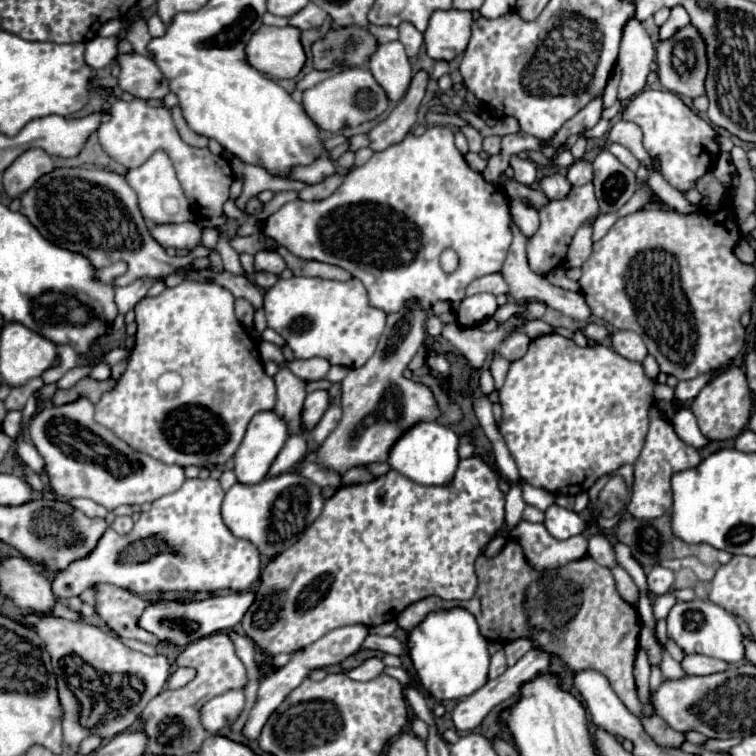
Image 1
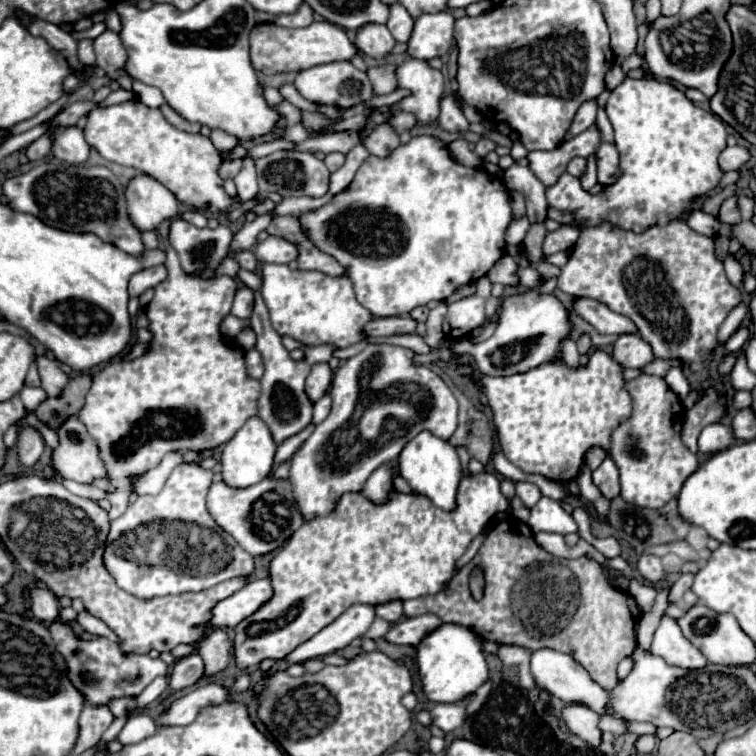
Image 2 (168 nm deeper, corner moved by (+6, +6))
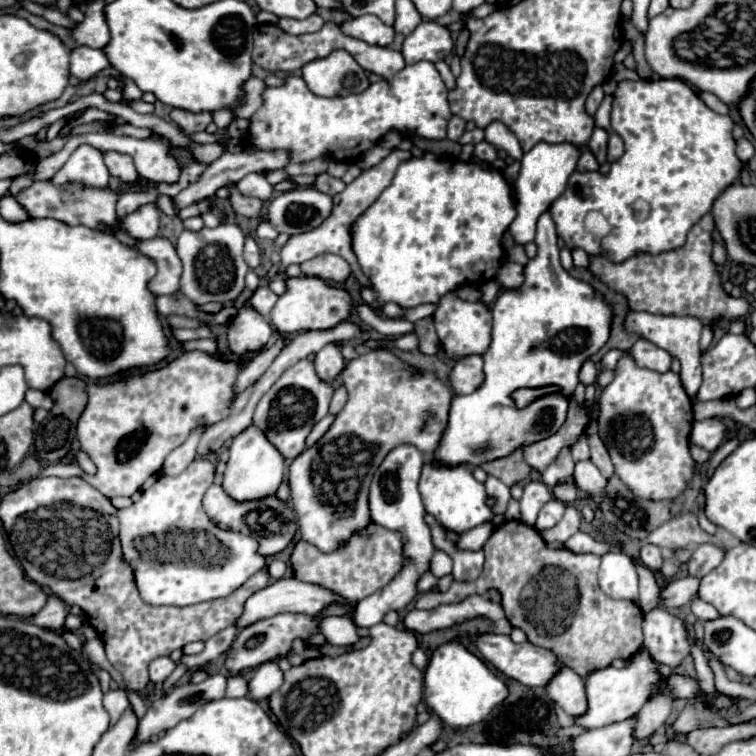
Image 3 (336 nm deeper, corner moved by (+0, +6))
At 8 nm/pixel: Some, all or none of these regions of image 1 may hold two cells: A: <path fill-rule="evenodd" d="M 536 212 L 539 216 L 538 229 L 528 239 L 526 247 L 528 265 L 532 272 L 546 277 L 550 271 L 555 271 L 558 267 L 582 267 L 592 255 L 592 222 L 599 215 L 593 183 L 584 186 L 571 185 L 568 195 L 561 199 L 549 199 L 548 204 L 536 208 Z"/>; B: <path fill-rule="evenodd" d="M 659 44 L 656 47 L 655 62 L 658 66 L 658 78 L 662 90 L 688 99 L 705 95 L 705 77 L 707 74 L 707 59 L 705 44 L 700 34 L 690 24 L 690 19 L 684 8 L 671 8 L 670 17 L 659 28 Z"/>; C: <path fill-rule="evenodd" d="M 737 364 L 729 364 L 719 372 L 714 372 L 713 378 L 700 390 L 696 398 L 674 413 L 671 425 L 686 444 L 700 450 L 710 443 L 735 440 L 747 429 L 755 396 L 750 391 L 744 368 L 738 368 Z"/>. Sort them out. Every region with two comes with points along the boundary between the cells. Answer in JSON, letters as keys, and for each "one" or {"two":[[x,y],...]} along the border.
{"A":{"two":[[591,223],[586,222],[573,235],[572,241],[567,248],[564,266]]},"B":{"two":[[689,24],[684,25],[668,39],[660,41]]},"C":{"two":[[687,405],[695,417],[699,431],[710,442]]}}

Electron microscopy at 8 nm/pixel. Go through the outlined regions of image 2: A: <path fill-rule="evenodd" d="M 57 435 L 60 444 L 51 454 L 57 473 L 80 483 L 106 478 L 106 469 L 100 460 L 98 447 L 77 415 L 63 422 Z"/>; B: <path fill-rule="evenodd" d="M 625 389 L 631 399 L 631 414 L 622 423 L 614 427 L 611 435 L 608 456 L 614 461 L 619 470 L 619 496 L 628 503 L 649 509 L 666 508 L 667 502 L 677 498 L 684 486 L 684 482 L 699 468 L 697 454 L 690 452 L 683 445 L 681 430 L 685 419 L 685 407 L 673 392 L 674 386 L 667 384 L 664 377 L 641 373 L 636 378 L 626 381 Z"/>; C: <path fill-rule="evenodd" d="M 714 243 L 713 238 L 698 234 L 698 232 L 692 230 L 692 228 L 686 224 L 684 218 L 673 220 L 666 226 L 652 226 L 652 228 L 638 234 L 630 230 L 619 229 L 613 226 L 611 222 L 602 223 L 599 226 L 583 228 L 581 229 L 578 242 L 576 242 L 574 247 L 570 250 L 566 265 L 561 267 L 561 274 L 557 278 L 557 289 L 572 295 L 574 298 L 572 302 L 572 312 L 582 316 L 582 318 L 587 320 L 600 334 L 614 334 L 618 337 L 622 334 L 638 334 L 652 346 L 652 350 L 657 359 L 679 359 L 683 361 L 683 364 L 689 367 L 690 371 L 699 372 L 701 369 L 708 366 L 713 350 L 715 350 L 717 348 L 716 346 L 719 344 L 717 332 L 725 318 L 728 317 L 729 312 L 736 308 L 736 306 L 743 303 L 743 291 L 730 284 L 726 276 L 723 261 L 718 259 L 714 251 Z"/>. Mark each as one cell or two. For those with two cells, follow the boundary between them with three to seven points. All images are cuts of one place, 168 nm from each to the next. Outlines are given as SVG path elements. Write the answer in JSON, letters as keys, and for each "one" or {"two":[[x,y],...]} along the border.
{"A":"one","B":"one","C":{"two":[[574,298],[576,296],[592,297],[614,311],[627,315],[636,324],[638,333]]}}

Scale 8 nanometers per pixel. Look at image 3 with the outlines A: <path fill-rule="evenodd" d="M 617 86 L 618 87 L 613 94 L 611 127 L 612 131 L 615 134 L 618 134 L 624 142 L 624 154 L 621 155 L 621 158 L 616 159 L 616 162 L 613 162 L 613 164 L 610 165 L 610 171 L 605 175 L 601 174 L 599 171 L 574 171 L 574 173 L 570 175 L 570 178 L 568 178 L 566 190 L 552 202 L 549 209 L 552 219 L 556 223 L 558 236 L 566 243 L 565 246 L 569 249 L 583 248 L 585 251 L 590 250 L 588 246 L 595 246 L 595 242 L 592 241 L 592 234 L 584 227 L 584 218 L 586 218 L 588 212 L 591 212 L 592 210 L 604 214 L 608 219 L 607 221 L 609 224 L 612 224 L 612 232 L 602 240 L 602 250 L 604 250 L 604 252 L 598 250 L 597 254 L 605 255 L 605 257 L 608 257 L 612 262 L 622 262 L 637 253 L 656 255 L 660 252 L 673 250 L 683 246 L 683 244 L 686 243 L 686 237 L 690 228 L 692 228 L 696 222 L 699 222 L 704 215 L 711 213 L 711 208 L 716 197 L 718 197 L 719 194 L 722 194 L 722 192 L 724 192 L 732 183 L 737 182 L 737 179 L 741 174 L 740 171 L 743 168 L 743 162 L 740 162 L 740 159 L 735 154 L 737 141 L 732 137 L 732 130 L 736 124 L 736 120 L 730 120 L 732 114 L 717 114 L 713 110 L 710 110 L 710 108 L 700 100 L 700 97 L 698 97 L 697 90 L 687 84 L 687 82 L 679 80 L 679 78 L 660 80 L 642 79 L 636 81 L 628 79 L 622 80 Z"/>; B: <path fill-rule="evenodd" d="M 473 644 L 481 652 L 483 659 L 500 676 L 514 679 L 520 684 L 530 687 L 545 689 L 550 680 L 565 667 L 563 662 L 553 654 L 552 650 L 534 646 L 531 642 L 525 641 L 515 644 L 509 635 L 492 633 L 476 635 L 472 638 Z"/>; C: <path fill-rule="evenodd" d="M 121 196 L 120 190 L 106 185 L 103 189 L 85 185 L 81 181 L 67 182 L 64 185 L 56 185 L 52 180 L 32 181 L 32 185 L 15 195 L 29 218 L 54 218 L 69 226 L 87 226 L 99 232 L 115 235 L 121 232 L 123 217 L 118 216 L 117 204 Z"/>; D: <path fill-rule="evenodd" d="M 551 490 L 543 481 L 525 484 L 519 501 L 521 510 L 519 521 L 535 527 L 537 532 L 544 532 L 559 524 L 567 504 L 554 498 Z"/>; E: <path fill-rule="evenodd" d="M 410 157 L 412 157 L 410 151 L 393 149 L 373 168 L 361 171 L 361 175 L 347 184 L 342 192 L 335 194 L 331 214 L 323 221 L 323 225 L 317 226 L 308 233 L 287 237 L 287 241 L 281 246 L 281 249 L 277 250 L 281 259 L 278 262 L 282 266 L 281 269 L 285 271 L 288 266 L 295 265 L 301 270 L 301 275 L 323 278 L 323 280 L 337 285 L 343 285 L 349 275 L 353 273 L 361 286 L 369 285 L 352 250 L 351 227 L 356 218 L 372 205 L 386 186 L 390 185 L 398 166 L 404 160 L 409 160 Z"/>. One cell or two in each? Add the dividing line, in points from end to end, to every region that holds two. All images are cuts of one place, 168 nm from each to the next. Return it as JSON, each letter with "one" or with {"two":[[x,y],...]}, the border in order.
{"A":"one","B":"one","C":"one","D":{"two":[[552,496],[540,508],[533,525]]},"E":{"two":[[297,265],[322,253],[331,252],[339,255],[349,265],[352,272]]}}

